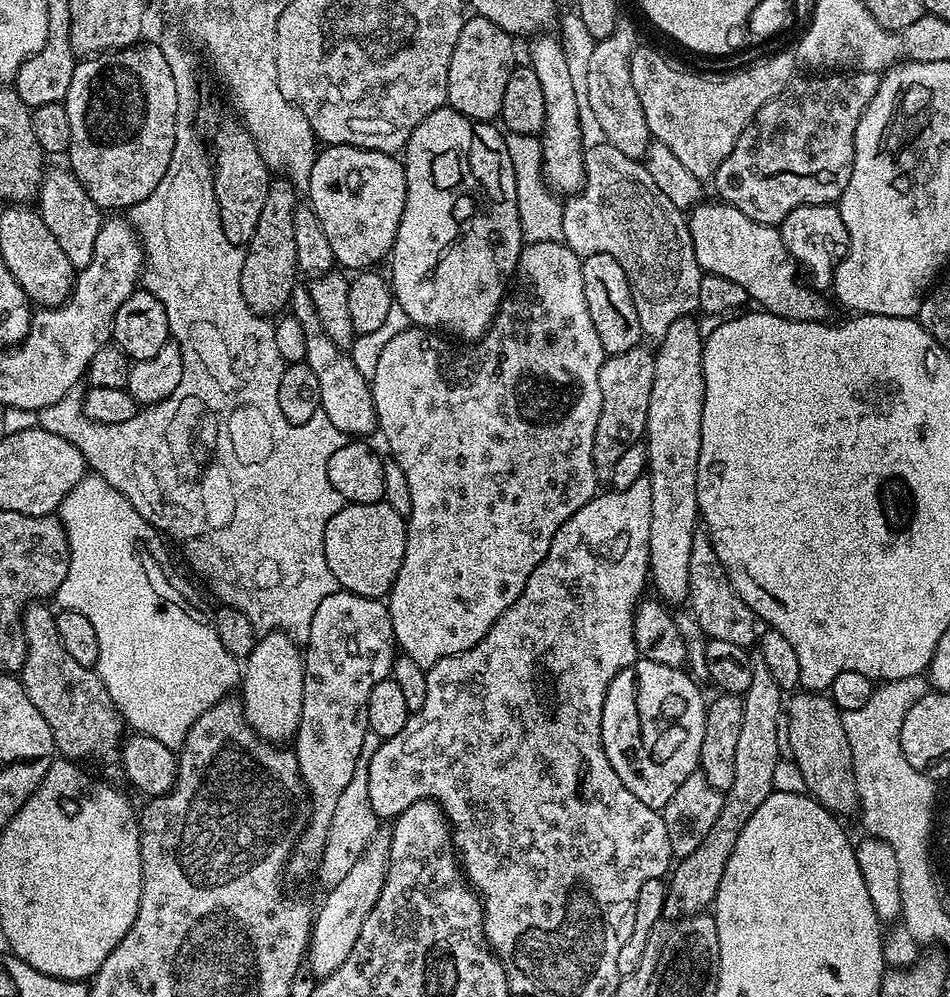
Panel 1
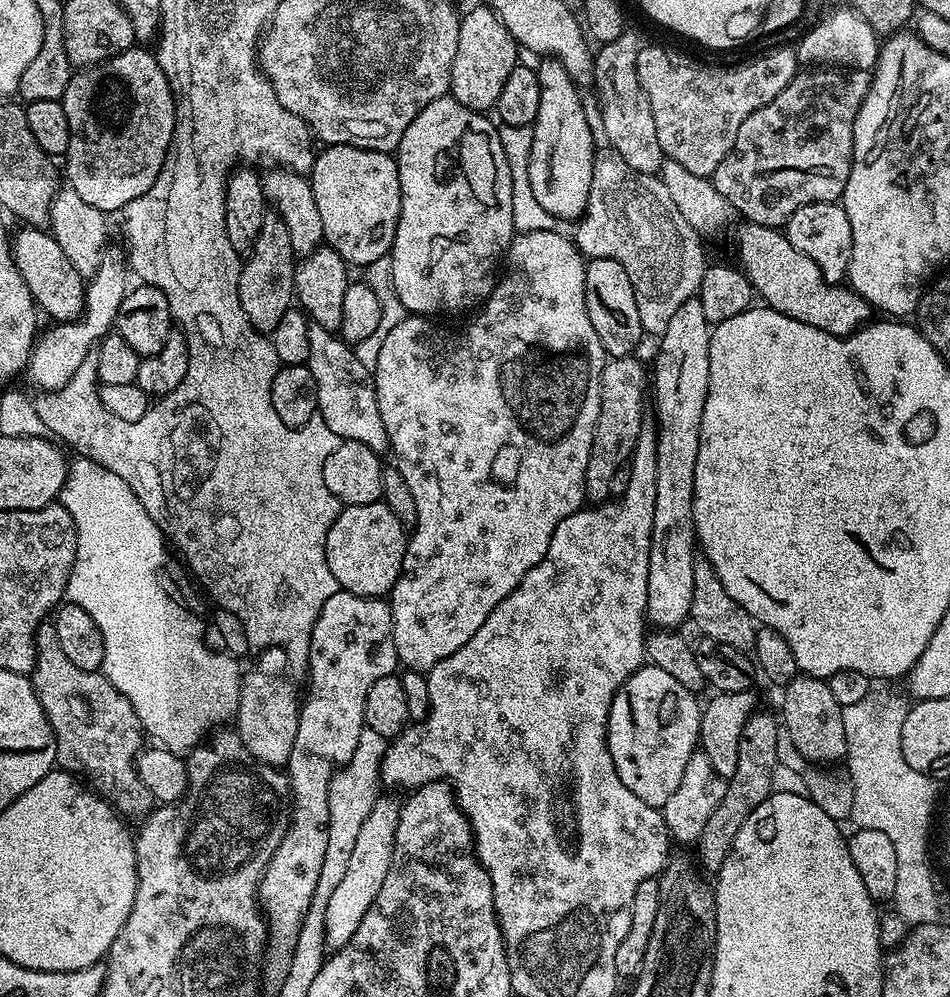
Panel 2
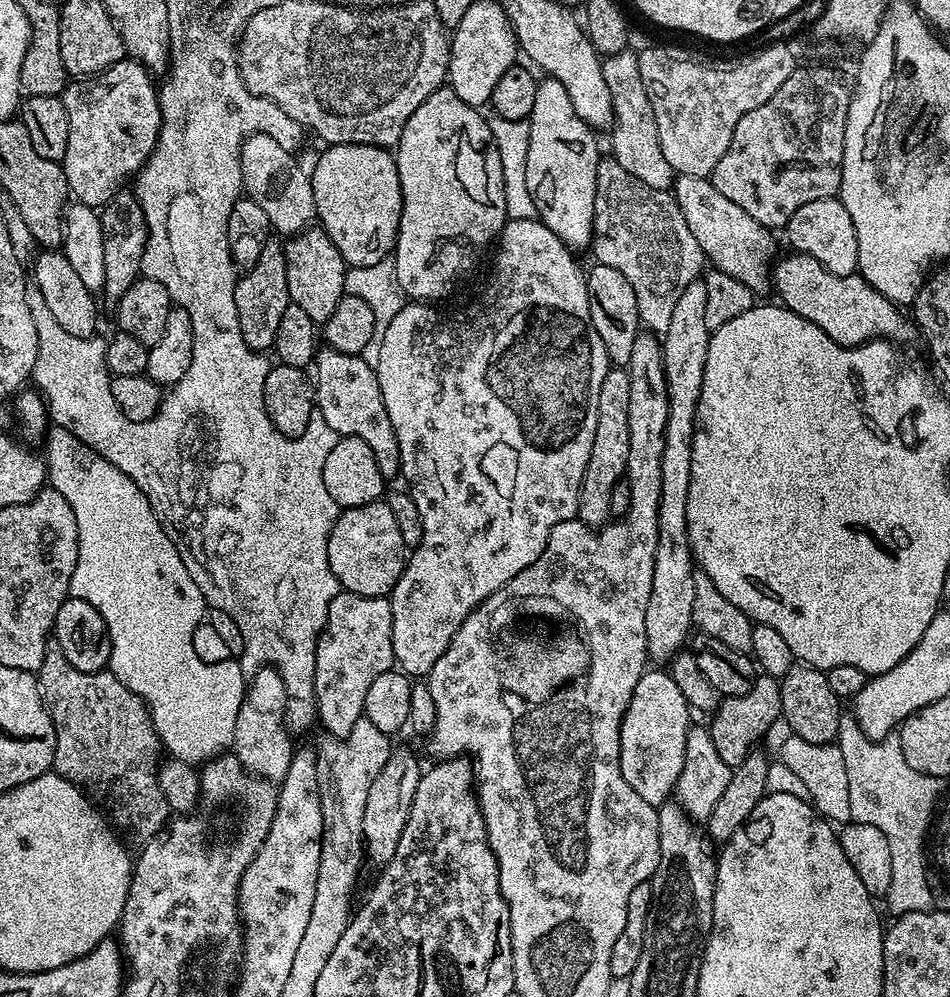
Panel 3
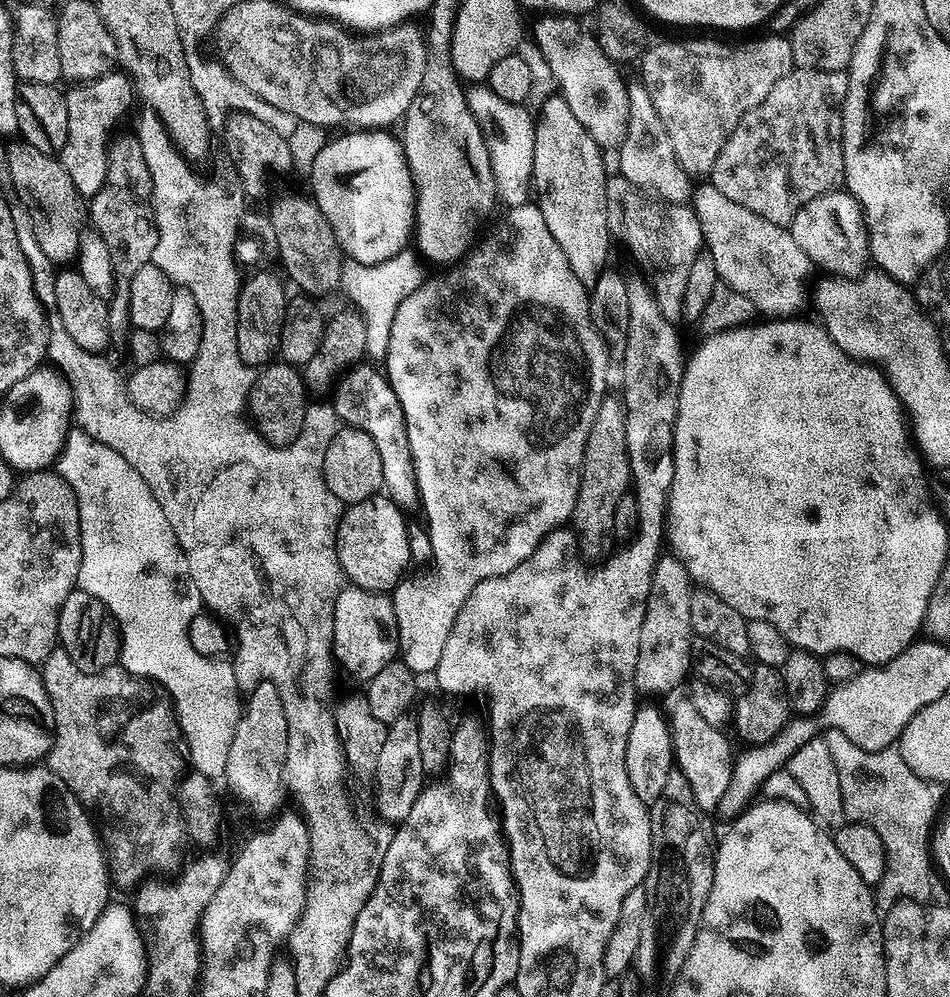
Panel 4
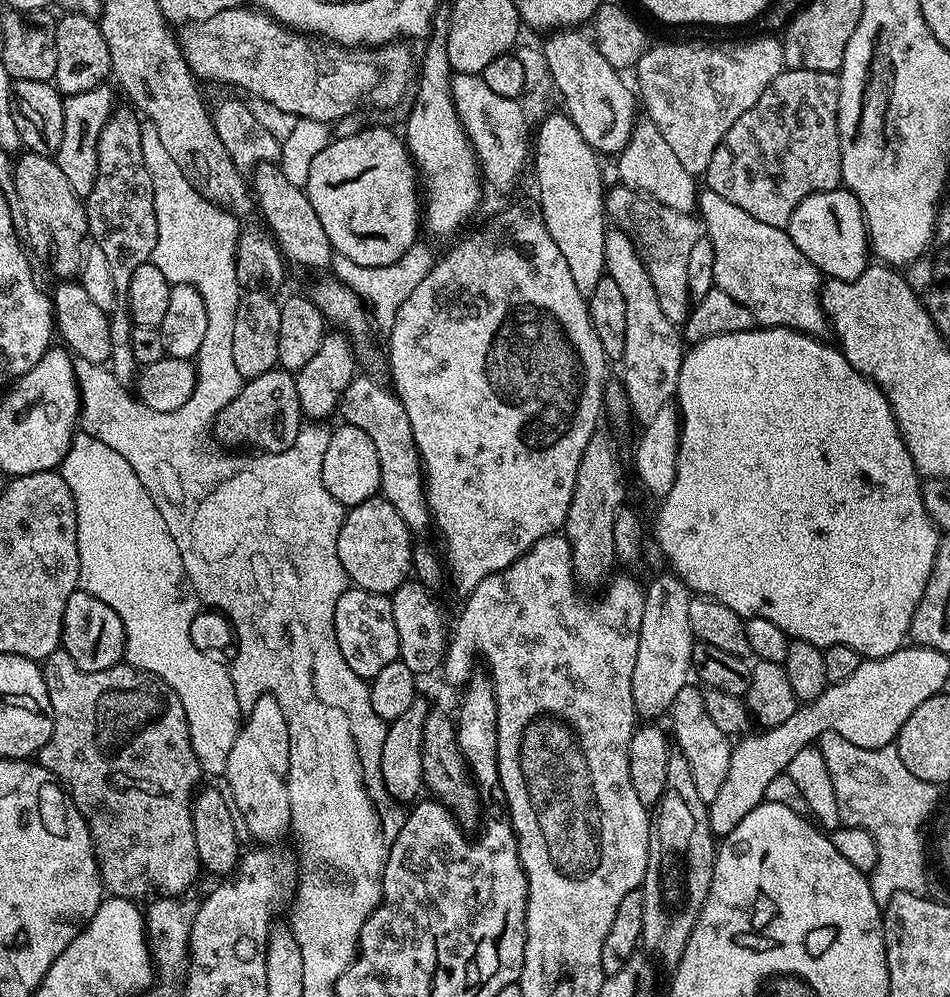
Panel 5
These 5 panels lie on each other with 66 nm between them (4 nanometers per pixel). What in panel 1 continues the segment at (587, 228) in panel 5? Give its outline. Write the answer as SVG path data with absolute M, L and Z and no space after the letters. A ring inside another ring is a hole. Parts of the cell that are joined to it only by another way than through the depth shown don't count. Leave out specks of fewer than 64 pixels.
M552 34L533 37L528 46L528 66L534 70L545 97L546 121L540 133L543 146L543 174L549 187L558 194L574 194L584 183L584 147L581 140L579 110L567 54L560 40Z

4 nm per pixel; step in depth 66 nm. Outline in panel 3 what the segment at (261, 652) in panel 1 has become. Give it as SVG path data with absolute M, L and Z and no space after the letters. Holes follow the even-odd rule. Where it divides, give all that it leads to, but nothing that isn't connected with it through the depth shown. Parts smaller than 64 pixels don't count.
M261 668L247 681L244 701L238 710L238 726L234 726L232 748L242 766L263 780L282 782L286 778L286 770L290 770L294 743L292 744L293 737L289 733L288 723L284 720L287 705L286 686L275 668Z

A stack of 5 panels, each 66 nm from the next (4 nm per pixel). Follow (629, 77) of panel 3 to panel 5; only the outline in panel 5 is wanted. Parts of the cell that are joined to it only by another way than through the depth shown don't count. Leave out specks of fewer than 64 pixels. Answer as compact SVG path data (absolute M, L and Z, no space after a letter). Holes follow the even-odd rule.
M649 118L637 119L632 127L626 146L618 153L616 172L620 175L619 183L625 188L633 188L635 192L643 192L653 200L662 202L662 206L670 206L679 212L691 213L698 204L697 177L691 176L678 162L674 150L670 150L666 138L662 138L662 130L654 126Z

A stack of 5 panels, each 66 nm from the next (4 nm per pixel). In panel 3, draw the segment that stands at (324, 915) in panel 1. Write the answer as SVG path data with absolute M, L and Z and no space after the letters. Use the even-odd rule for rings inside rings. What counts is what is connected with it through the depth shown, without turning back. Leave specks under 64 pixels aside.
M396 746L386 758L382 772L370 786L370 795L366 797L366 814L362 814L359 831L364 832L364 840L368 843L367 859L369 856L377 866L388 864L390 858L394 858L394 850L398 850L398 838L402 838L408 811L414 802L414 790L418 790L421 775L422 767L416 761L415 754L408 748Z

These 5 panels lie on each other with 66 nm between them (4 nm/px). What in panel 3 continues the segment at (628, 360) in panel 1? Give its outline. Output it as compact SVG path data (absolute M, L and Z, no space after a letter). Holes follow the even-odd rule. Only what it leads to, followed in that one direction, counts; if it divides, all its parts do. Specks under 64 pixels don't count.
M609 367L606 378L602 378L602 390L598 390L598 426L594 426L594 444L590 446L590 462L586 462L586 474L582 474L582 490L578 498L578 519L589 528L599 528L609 523L612 511L610 498L614 495L614 486L625 479L630 458L630 378L627 367Z

